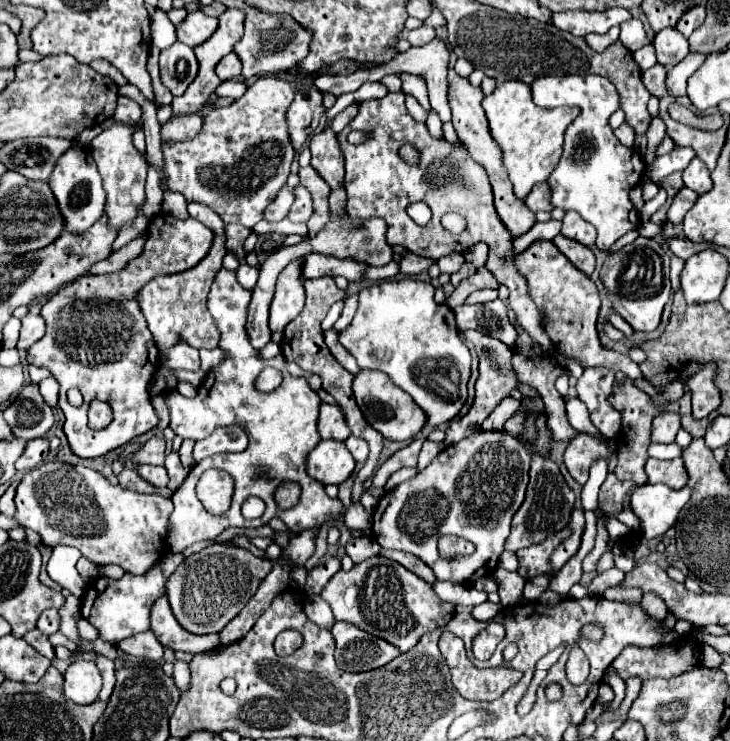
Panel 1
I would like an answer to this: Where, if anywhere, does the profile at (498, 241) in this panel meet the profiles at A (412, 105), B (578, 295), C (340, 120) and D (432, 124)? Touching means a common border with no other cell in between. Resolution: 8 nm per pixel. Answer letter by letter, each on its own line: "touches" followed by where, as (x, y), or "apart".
A: touches (409, 112)
B: touches (533, 301)
C: touches (351, 119)
D: touches (430, 134)

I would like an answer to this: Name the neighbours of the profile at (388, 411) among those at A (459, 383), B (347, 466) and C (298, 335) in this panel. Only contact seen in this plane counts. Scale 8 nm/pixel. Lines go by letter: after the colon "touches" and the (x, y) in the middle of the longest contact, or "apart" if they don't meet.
A: touches (400, 388)
B: apart
C: touches (361, 411)

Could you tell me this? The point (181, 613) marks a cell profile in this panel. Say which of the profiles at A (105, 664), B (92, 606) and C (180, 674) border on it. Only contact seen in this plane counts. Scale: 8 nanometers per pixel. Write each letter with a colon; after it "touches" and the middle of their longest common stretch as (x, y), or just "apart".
A: apart
B: touches (170, 574)
C: apart

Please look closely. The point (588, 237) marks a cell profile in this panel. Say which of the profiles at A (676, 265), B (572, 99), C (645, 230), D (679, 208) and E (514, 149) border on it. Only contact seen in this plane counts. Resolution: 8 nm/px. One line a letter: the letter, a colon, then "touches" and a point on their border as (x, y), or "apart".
A: apart
B: touches (586, 221)
C: apart
D: apart
E: apart

